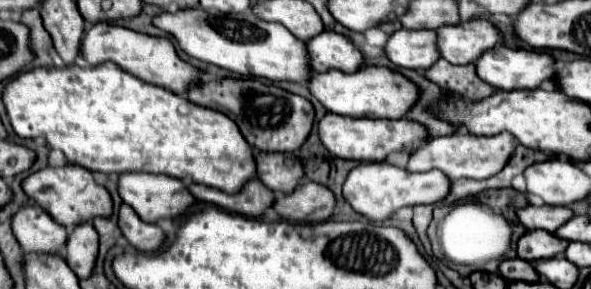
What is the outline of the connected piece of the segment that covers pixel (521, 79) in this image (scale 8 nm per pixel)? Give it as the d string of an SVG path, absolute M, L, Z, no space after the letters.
M496 46L492 50L486 50L476 60L476 70L484 82L496 86L498 90L534 90L544 82L552 80L556 72L554 58L550 54L534 50L512 50L506 46Z

